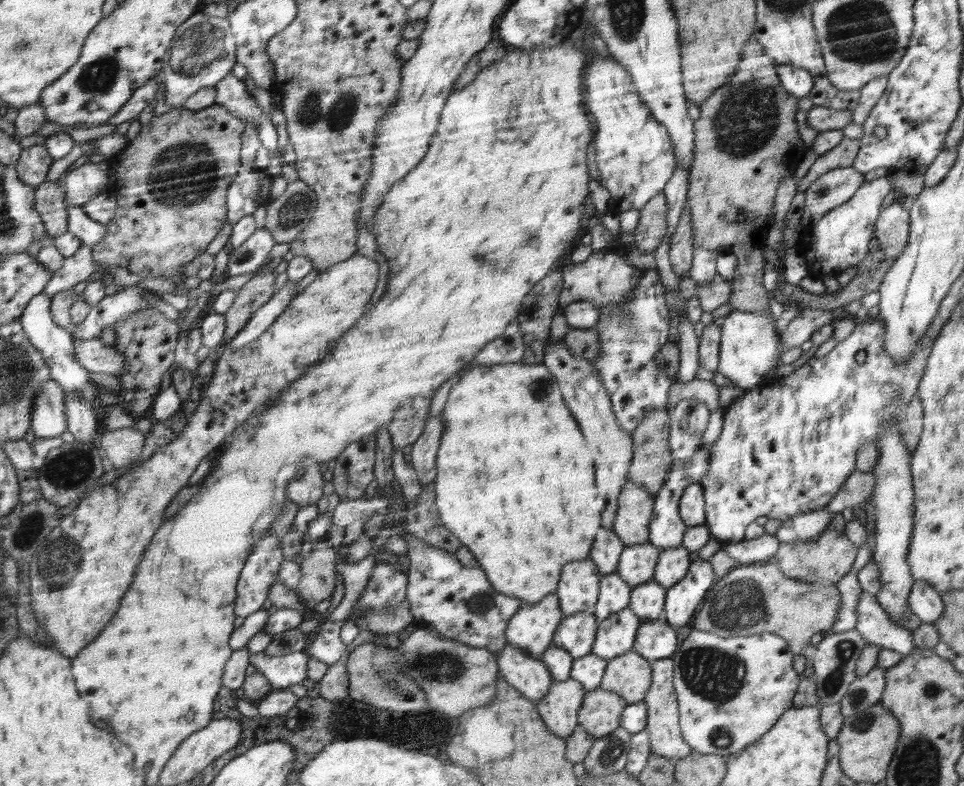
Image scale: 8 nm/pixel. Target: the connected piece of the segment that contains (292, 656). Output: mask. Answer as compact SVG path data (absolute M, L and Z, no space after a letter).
M261 651L249 656L249 664L255 666L272 685L271 692L304 682L306 660L308 656L304 651L282 653L280 656L268 656Z

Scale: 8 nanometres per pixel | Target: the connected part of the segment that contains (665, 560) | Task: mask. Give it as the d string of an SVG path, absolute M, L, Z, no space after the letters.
M683 545L668 547L660 553L659 564L655 566L655 577L652 580L668 590L687 577L690 568L690 558L688 558L686 547Z

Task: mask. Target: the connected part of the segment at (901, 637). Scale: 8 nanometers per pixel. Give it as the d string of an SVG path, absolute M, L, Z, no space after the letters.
M862 591L856 612L855 629L868 643L898 651L903 655L914 648L911 631L896 624L880 606L875 595Z

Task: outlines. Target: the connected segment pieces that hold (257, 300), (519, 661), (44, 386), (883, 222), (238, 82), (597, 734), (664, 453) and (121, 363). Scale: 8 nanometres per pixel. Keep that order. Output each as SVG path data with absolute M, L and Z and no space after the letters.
M263 267L255 271L255 275L248 281L238 292L236 292L236 298L231 308L224 314L227 320L227 328L224 334L224 344L230 342L242 329L246 326L246 322L250 320L266 302L270 301L270 298L274 295L275 280L277 274L270 269L264 269Z
M515 644L504 645L495 653L495 658L499 665L498 676L524 696L539 702L550 692L554 676L541 659L531 657Z
M56 379L43 382L37 392L32 430L41 438L57 438L69 431L67 392Z
M893 201L879 212L875 230L881 250L895 260L907 246L911 230L910 210L902 203Z
M229 72L213 87L216 90L215 103L225 106L244 122L250 121L254 127L258 127L261 146L266 147L271 158L274 158L274 153L278 150L278 133L270 118L256 103L254 96L247 92L244 80Z
M603 688L587 691L578 714L579 727L596 739L614 733L622 726L627 703L621 694Z
M664 409L653 410L634 432L636 432L636 458L632 457L628 480L638 483L655 496L666 484L668 473L674 468L674 453L670 445L670 413Z
M75 339L78 361L92 373L118 375L128 370L127 354L108 346L104 340Z

